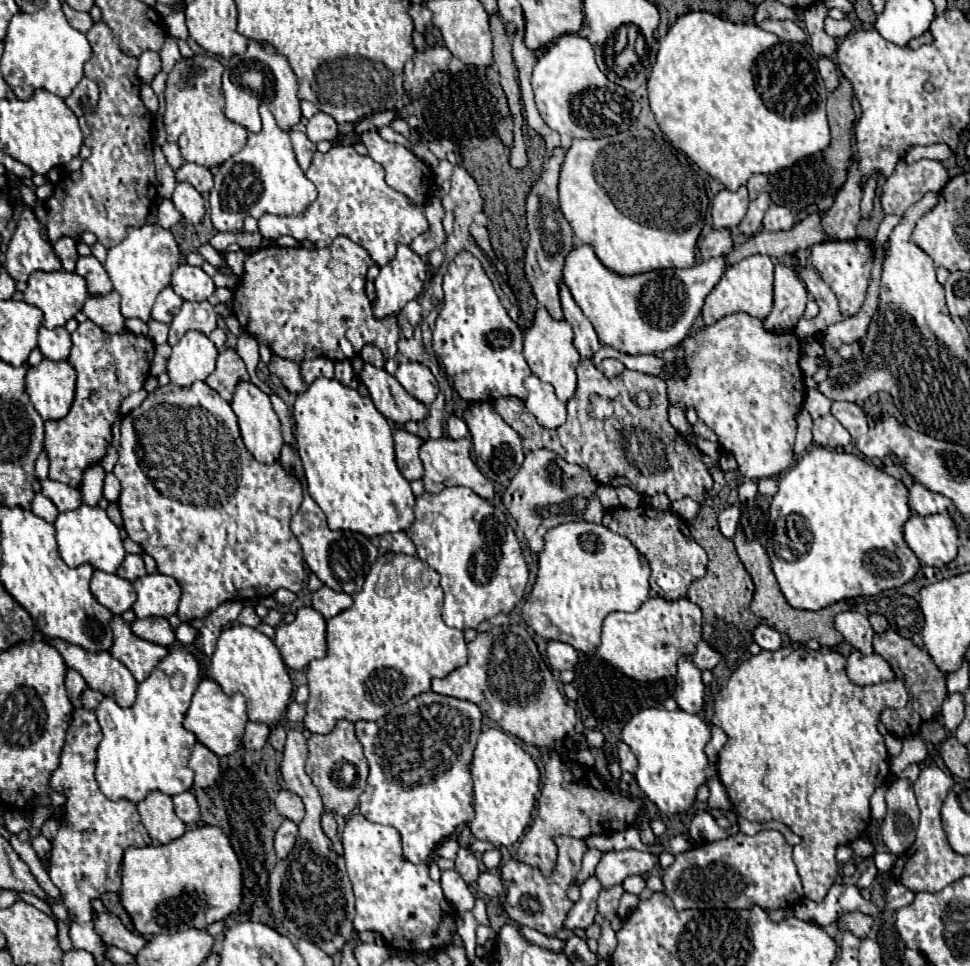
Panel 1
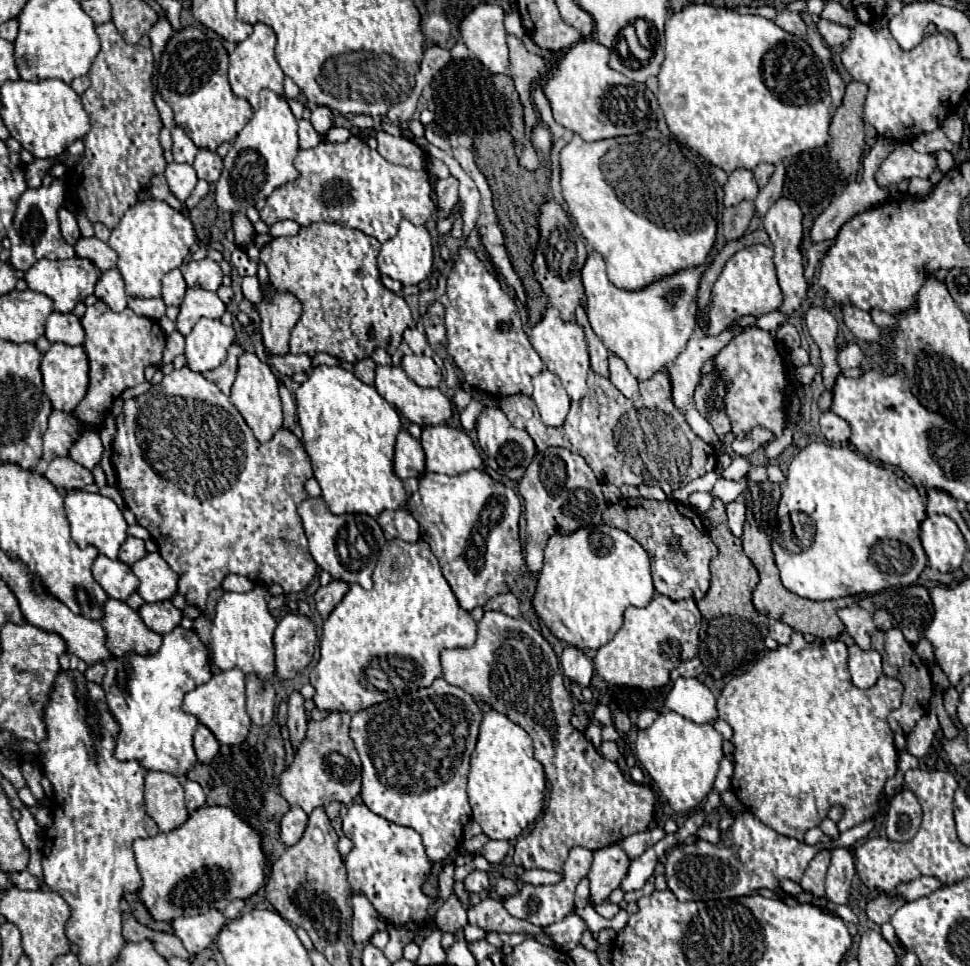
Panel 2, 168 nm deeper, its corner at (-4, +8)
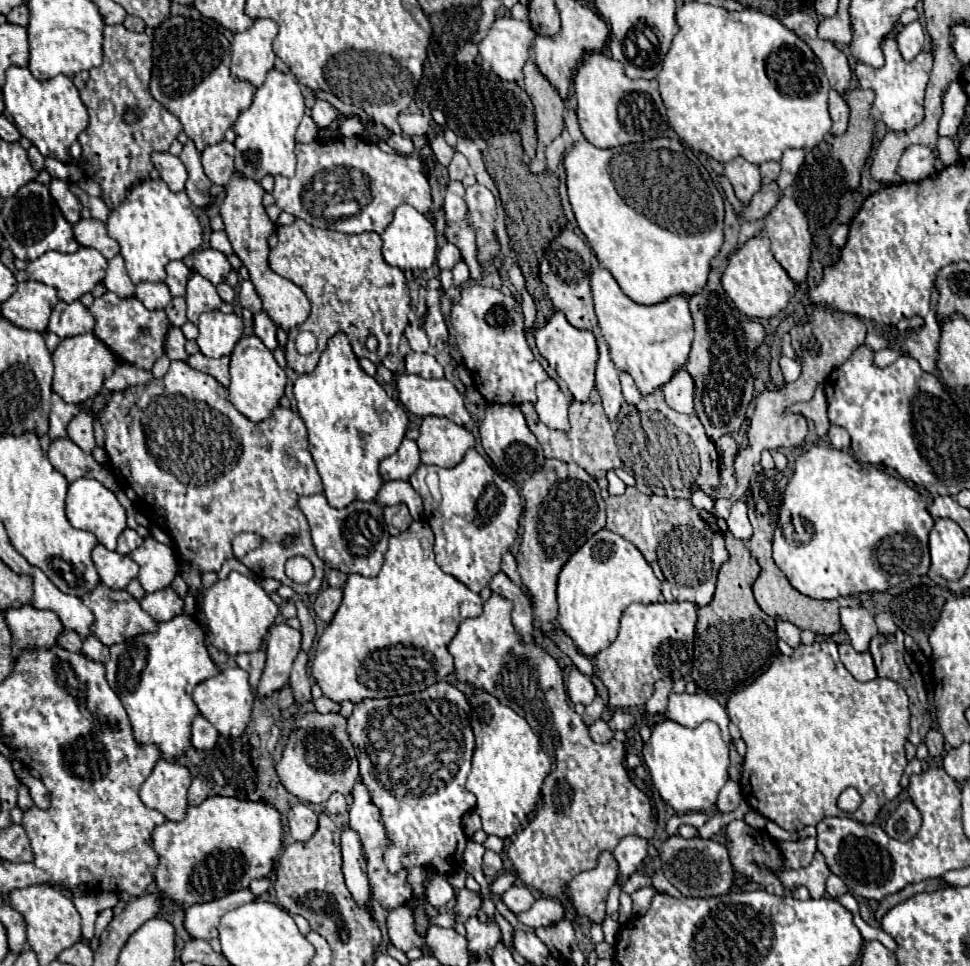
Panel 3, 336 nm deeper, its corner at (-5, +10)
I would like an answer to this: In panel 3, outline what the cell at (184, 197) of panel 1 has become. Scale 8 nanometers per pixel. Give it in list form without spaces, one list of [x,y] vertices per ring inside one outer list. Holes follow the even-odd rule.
[[[154,152],[152,154],[152,164],[154,168],[160,172],[162,180],[166,182],[166,186],[172,190],[172,192],[182,192],[184,190],[184,184],[188,180],[188,172],[184,168],[184,164],[180,162],[178,156],[172,156],[168,152]]]

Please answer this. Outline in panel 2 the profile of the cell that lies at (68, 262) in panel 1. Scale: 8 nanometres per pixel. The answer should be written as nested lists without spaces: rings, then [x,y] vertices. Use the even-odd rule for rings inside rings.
[[[59,208],[59,222],[61,222],[61,234],[63,234],[63,238],[73,246],[81,238],[75,214],[69,212],[67,208]]]

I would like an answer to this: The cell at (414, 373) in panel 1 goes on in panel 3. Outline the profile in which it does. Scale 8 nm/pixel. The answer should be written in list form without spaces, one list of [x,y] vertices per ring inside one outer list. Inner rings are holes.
[[[410,352],[406,356],[406,372],[422,376],[422,378],[442,378],[444,376],[442,366],[436,362],[432,354],[418,354],[418,352]]]

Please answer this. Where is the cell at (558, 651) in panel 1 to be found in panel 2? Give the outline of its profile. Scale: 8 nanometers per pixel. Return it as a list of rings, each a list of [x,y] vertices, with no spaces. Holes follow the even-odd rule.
[[[567,646],[561,654],[561,668],[563,674],[571,680],[571,684],[579,684],[581,688],[587,688],[593,676],[593,664],[585,658],[585,654],[575,648]]]

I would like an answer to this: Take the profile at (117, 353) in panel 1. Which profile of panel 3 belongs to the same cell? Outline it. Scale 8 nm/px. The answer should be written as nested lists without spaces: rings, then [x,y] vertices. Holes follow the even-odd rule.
[[[112,292],[96,298],[94,304],[88,308],[96,320],[94,336],[110,348],[110,352],[126,364],[134,364],[140,370],[152,370],[152,364],[164,354],[164,338],[170,328],[164,310],[146,310],[140,300],[132,298],[118,298]]]

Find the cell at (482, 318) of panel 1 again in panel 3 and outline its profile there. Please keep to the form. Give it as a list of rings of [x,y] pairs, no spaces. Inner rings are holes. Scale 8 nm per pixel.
[[[472,282],[462,286],[460,300],[452,306],[450,318],[464,366],[472,372],[474,386],[486,402],[520,404],[536,400],[534,386],[546,380],[548,374],[526,344],[522,308],[512,296],[506,296],[492,286]]]

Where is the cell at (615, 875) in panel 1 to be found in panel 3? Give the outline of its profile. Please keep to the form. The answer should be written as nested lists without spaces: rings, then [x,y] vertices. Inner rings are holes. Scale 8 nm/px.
[[[602,852],[598,864],[592,870],[576,874],[568,886],[566,894],[574,906],[574,912],[588,916],[592,922],[600,922],[606,914],[606,898],[610,888],[618,880],[618,862],[612,852]]]

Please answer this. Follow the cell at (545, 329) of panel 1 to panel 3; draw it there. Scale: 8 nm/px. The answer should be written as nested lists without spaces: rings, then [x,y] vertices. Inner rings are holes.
[[[554,312],[552,318],[546,322],[546,326],[538,328],[534,336],[536,336],[538,352],[548,360],[550,368],[558,372],[560,380],[568,386],[574,400],[586,402],[590,390],[594,388],[594,370],[596,370],[596,356],[598,356],[594,334],[590,330],[578,330],[570,326],[562,312]]]

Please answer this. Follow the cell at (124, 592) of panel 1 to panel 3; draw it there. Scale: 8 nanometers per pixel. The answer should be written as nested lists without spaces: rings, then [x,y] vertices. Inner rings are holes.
[[[102,544],[92,550],[92,560],[100,574],[100,582],[112,590],[124,590],[128,582],[138,576],[138,564],[130,556],[110,552]]]

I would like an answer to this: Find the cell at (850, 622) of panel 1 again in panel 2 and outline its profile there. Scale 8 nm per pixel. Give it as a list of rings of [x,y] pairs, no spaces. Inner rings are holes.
[[[851,606],[851,608],[839,608],[837,616],[845,624],[847,634],[855,640],[855,644],[861,650],[871,650],[871,634],[877,630],[873,624],[873,618],[867,610],[861,606]]]

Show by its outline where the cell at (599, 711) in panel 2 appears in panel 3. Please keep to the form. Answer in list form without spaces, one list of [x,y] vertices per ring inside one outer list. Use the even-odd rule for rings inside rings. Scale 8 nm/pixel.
[[[614,712],[612,720],[608,722],[608,726],[612,730],[628,730],[632,724],[634,724],[634,718],[630,714],[624,714],[624,712]]]

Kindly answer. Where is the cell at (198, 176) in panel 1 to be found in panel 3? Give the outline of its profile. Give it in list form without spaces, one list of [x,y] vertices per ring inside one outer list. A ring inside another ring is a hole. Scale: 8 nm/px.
[[[226,140],[220,144],[212,144],[202,152],[200,160],[208,180],[212,184],[226,186],[232,178],[232,168],[234,168],[234,144]]]

